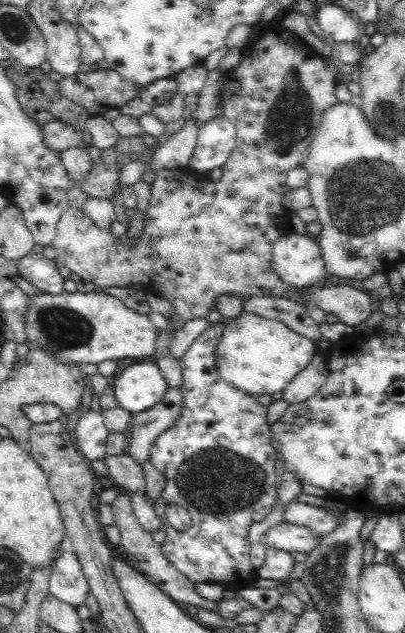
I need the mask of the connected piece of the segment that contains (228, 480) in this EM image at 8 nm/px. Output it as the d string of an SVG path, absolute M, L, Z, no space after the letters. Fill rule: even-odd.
M224 320L222 323L218 324L211 323L208 331L200 334L179 359L181 371L181 386L179 386L179 390L181 391L181 412L179 412L179 416L175 418L173 424L171 424L169 428L165 428L165 430L157 436L157 439L153 442L153 447L150 449L148 461L153 464L163 477L165 477L165 489L161 492L161 497L156 501L151 501L151 505L153 505L157 517L160 519L162 528L165 530L164 540L158 543L165 559L194 584L218 584L225 587L225 589L238 591L252 587L252 585L254 583L256 584L256 581L261 578L259 577L258 569L253 567L251 563L251 555L249 555L251 552L249 530L253 524L263 521L267 515L272 512L272 507L276 504L278 496L277 491L280 485L280 478L279 475L276 474L275 458L277 453L273 446L271 424L267 423L267 406L261 404L260 401L256 399L257 395L243 392L223 380L215 368L215 346L217 346L217 340L221 338L223 326L225 326L228 321L229 320ZM169 506L179 506L188 511L192 519L192 526L189 530L179 532L168 524L166 512Z

